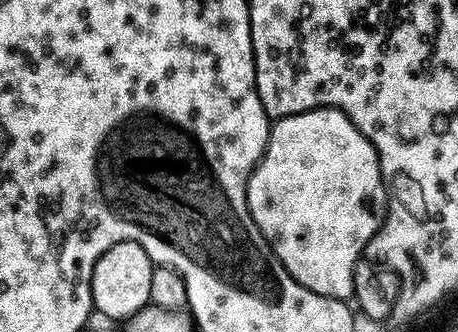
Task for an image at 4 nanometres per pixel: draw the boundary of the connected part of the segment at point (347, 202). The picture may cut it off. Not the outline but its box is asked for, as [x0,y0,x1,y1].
[247,108,387,301]

